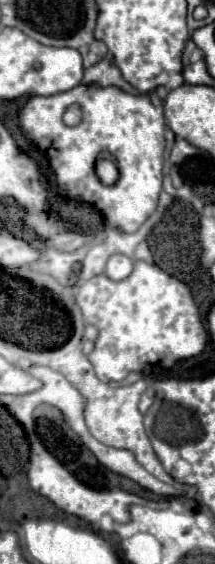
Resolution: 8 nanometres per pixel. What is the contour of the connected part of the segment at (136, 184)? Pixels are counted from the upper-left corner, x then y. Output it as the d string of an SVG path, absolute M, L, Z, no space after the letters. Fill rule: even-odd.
M79 84L77 88L63 92L63 94L31 96L19 114L19 126L33 142L53 142L53 146L59 152L65 150L65 162L69 162L69 168L73 174L65 174L65 180L61 176L59 188L67 188L69 184L75 190L85 188L85 192L89 192L93 198L93 208L103 214L103 218L111 230L135 232L155 212L157 200L161 194L161 178L163 178L161 170L163 170L163 150L165 150L165 118L163 118L163 108L153 104L149 94L139 94L137 98L133 98L133 94L127 94L117 86ZM69 104L81 104L81 108L83 108L83 120L77 126L65 126L61 120L65 106L69 106ZM101 152L113 154L119 164L119 180L113 186L99 184L99 180L93 172L93 164Z

